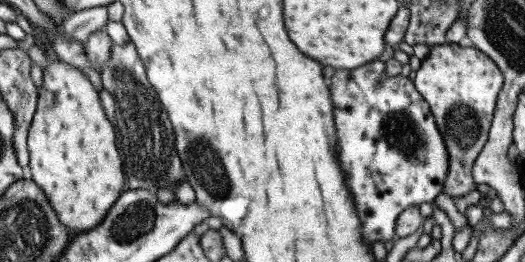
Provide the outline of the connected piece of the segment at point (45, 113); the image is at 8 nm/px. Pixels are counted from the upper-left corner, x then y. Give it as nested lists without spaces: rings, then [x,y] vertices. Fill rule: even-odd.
[[[48,54],[42,71],[43,85],[38,90],[36,107],[26,134],[28,150],[28,177],[41,188],[47,202],[55,211],[57,220],[64,224],[71,236],[97,226],[117,200],[123,188],[121,159],[117,156],[114,126],[105,117],[94,86],[74,66]]]

